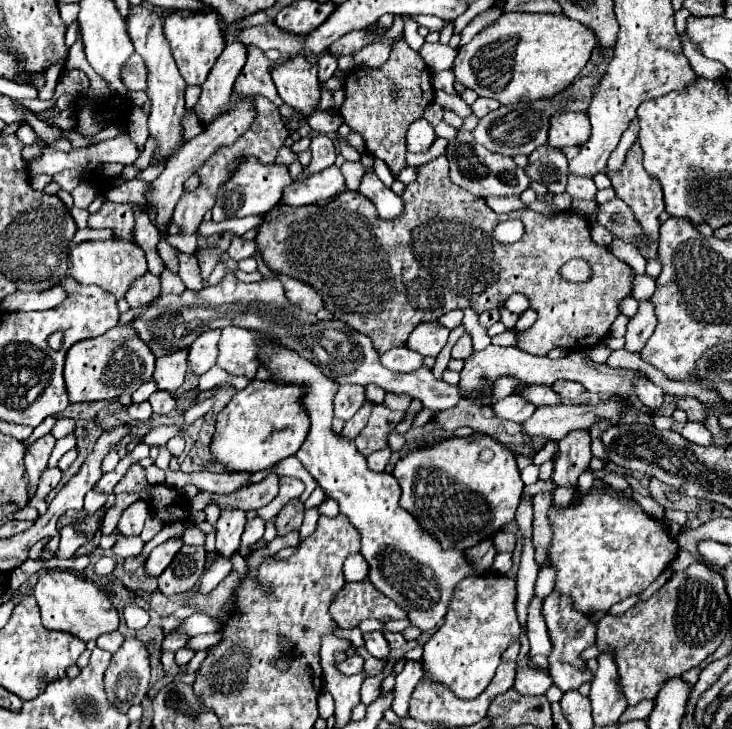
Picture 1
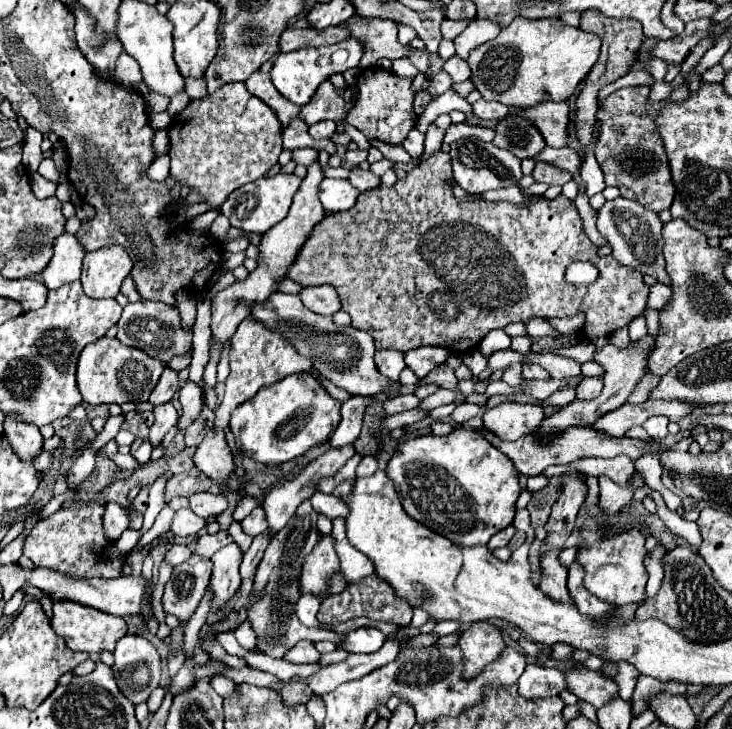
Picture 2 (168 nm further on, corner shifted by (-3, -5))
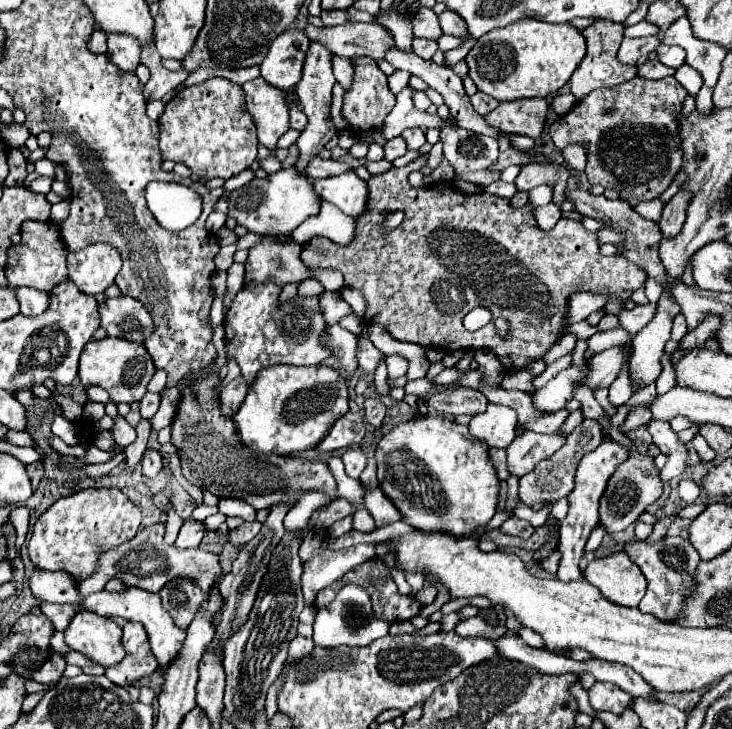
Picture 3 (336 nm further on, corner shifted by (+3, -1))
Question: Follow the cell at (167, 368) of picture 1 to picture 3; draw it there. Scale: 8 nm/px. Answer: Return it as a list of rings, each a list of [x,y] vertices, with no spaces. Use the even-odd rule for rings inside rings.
[[[145,393],[141,399],[141,417],[151,419],[159,409],[159,393]]]

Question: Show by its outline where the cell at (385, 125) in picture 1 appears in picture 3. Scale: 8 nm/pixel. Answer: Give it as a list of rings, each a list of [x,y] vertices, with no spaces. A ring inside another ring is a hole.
[[[359,57],[355,63],[355,75],[353,75],[353,85],[351,89],[345,93],[345,101],[343,101],[343,117],[349,121],[351,129],[355,133],[361,131],[377,131],[383,127],[385,117],[389,115],[389,111],[395,107],[395,95],[389,91],[387,87],[387,75],[375,65],[373,59],[367,57]]]

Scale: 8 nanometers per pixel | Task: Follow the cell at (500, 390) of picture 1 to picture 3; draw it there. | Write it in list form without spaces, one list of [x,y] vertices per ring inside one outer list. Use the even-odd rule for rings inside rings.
[[[565,333],[565,335],[563,335],[559,341],[555,341],[553,347],[543,355],[543,363],[545,363],[545,365],[551,365],[551,363],[555,363],[557,359],[569,355],[569,353],[573,351],[573,347],[575,347],[575,341],[577,341],[575,335]]]

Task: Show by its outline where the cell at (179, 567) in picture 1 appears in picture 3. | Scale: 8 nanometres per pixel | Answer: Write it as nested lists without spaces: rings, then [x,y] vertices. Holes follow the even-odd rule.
[[[173,579],[173,583],[167,583],[159,591],[159,597],[171,619],[181,629],[187,629],[187,625],[197,613],[199,603],[207,599],[207,593],[201,591],[197,583],[193,583],[193,579]]]

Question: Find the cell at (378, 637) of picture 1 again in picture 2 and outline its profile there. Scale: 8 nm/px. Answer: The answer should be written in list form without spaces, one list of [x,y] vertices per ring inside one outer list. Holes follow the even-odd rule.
[[[359,627],[355,631],[343,633],[341,635],[341,645],[339,649],[347,653],[375,653],[383,647],[385,635],[379,629],[373,627]]]

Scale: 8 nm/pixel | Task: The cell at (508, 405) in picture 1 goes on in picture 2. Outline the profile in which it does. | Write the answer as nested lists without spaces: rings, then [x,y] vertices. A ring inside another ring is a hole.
[[[503,403],[487,409],[483,415],[483,429],[497,435],[501,441],[515,441],[531,433],[543,421],[543,407],[523,403]]]

